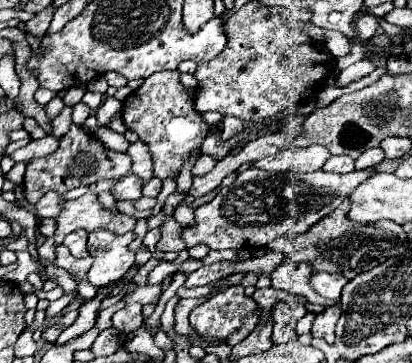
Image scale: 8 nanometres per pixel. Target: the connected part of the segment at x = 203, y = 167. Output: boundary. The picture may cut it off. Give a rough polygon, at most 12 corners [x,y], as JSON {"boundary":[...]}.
{"boundary":[[202,154],[194,165],[193,177],[216,166],[213,157]]}

